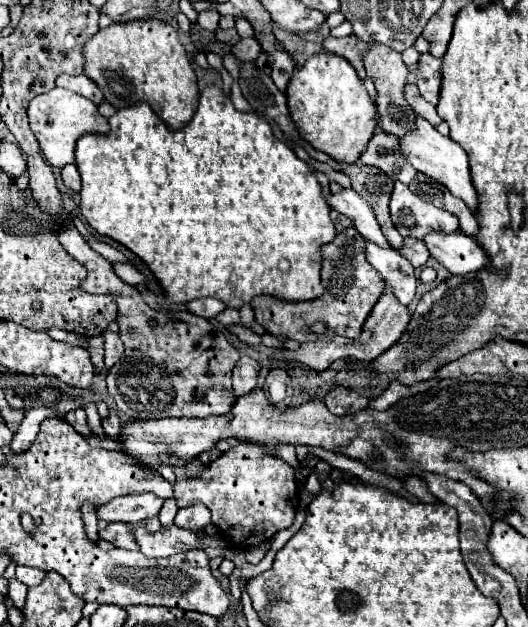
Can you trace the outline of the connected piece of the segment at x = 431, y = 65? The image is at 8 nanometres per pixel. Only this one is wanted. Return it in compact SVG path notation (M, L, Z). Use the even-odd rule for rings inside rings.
M424 53L420 57L418 75L416 75L416 85L422 97L436 105L440 99L440 83L442 83L442 59Z

